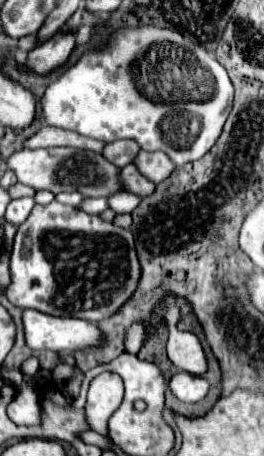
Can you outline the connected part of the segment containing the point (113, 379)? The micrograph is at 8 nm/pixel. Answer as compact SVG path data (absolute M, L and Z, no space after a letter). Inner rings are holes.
M105 372L95 377L88 390L86 419L92 429L106 435L106 421L118 409L124 397L122 379L116 373Z

